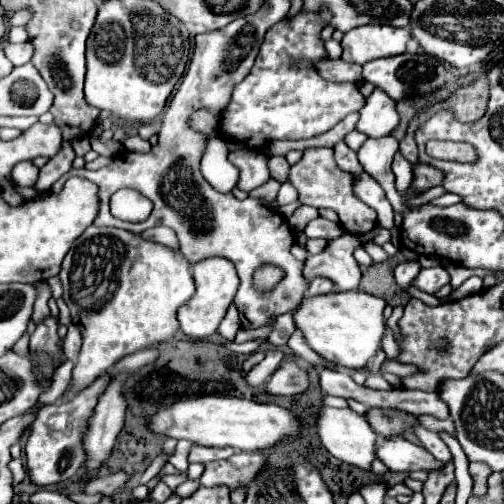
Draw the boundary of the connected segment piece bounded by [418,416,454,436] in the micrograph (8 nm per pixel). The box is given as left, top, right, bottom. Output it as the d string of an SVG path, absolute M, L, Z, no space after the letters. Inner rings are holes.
M418 416L418 422L420 422L424 428L432 430L432 432L444 430L444 432L448 432L448 434L454 436L454 424L450 424L450 418L448 418L448 420L438 420L438 418L434 418L434 416Z

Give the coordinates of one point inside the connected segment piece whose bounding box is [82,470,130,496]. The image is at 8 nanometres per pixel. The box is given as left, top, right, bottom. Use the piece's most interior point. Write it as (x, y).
(107, 485)

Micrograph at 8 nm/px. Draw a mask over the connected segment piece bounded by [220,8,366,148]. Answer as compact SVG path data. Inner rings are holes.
M320 8L318 12L298 12L292 18L284 18L282 22L274 24L264 38L264 44L260 46L258 60L254 62L250 74L246 80L234 86L230 102L226 112L222 114L220 134L228 140L234 140L238 144L244 144L248 148L262 148L272 140L302 140L312 138L318 134L328 132L334 128L342 118L346 118L352 112L358 112L366 98L360 94L358 86L352 82L330 82L320 76L316 70L316 64L322 60L328 60L324 40L320 38L322 28L330 22L330 10Z

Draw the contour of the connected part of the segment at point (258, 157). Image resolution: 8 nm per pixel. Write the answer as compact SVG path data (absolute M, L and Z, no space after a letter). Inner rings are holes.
M243 148L238 154L228 156L240 170L240 180L238 188L250 192L270 180L270 170L268 170L268 154L257 153L248 148Z

